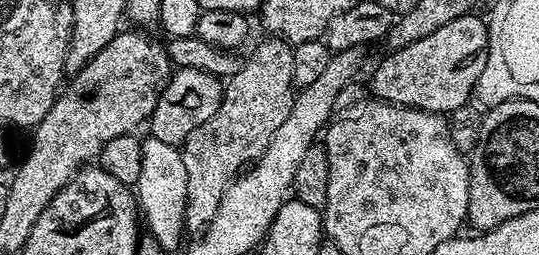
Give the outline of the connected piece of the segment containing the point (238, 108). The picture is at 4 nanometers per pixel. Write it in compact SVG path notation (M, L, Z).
M270 35L265 39L267 41L260 42L251 51L250 58L247 61L243 60L238 70L225 82L222 102L220 107L216 107L216 115L212 115L208 123L200 123L200 127L196 127L196 131L192 131L192 135L188 135L188 139L180 147L185 170L188 173L185 230L187 234L201 234L212 219L212 215L216 215L216 207L220 207L220 199L224 191L239 173L257 161L260 155L264 155L272 135L276 135L280 123L284 123L284 119L288 119L292 111L296 96L296 86L292 79L294 46L278 35Z

